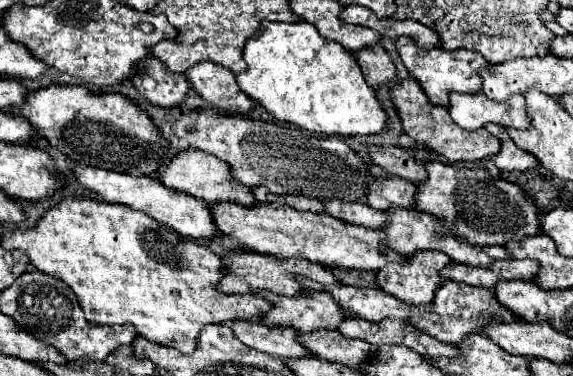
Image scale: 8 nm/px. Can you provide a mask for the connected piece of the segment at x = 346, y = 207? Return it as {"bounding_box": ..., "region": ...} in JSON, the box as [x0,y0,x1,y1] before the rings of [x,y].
{"bounding_box":[324,199,388,229],"region":[[[332,199],[332,201],[324,201],[324,203],[326,203],[326,211],[332,217],[342,219],[346,223],[362,225],[362,227],[370,227],[370,229],[384,229],[388,225],[388,215],[384,211],[372,209],[370,205],[342,203],[340,199]]]}

